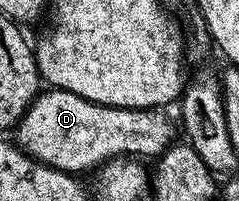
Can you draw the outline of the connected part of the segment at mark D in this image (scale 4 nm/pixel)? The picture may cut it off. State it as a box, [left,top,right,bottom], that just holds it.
[16,88,176,176]

